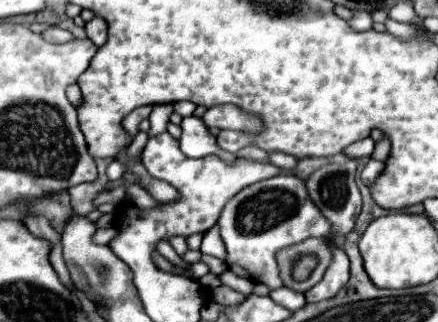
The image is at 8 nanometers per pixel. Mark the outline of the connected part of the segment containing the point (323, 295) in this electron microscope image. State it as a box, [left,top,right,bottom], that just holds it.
[304,244,350,302]

